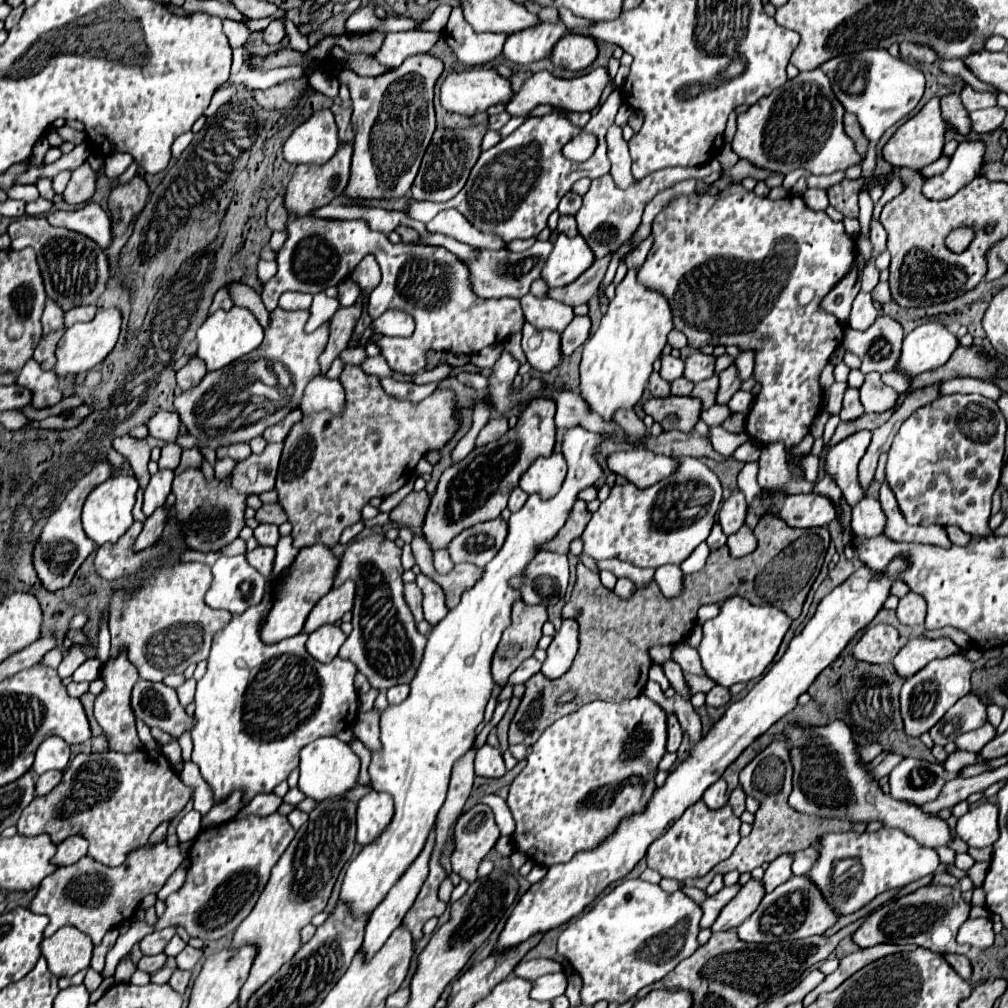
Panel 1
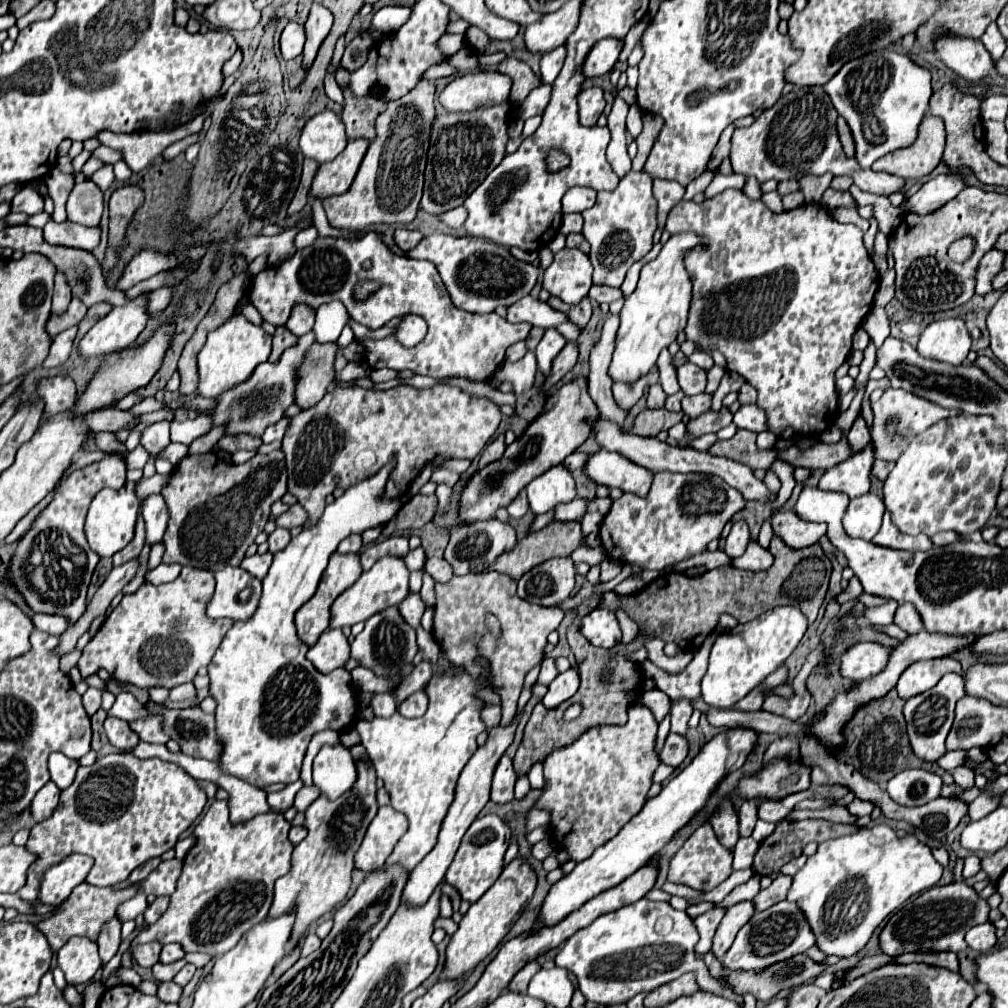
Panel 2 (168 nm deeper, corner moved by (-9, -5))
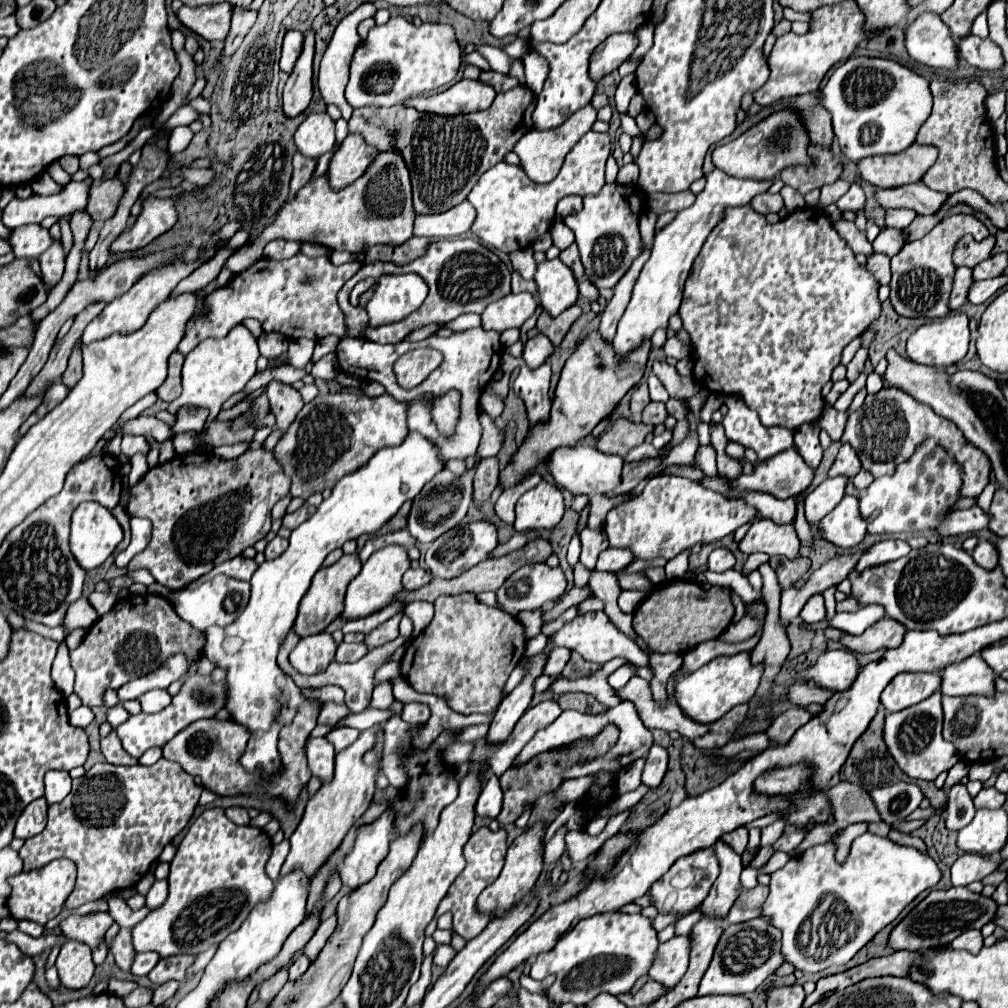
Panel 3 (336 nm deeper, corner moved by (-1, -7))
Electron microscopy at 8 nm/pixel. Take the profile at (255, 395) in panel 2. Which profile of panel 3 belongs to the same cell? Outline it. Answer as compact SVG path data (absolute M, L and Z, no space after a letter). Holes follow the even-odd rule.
M298 338L298 340L292 340L290 342L290 350L288 350L288 360L290 360L290 366L294 368L304 368L310 358L312 358L312 350L314 350L314 340L310 338Z

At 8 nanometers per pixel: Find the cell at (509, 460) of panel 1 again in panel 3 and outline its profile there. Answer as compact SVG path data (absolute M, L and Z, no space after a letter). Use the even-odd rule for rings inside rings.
M590 332L564 364L564 370L556 388L556 398L552 402L550 420L530 430L528 438L514 454L512 462L500 472L502 486L506 488L520 482L532 468L542 464L550 456L550 452L554 452L558 446L574 446L580 438L588 436L596 428L596 424L618 406L624 394L640 382L650 348L652 344L648 340L646 344L640 344L638 348L634 348L630 356L620 358L616 356L612 344L606 344L606 340L598 336L598 332Z

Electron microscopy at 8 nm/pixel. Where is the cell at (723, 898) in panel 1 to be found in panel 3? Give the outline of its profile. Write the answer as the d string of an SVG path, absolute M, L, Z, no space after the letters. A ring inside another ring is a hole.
M676 936L660 944L658 956L654 956L654 964L650 966L648 976L652 980L658 980L666 988L676 986L688 968L688 952L690 952L688 936Z

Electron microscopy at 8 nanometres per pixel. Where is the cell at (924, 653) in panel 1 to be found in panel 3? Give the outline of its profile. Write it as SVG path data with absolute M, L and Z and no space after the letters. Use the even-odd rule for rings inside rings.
M898 674L892 684L882 692L880 702L886 712L900 712L930 698L940 688L938 674Z

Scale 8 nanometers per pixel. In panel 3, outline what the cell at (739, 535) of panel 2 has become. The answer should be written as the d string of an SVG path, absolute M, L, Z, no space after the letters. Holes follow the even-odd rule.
M716 548L716 550L710 554L706 568L712 570L712 572L726 572L726 570L734 568L734 562L736 562L736 560L734 560L734 554L732 554L732 552L728 552L726 548Z

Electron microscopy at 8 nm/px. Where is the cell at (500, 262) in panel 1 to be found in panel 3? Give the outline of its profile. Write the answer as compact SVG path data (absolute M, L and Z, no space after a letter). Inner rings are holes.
M452 238L452 240L438 240L434 244L430 244L428 254L414 260L412 264L406 266L394 266L394 264L368 264L362 266L338 292L338 304L344 312L344 320L346 320L346 336L350 338L364 338L370 342L378 342L378 344L396 344L402 342L408 334L412 334L418 328L424 328L428 324L434 322L450 322L454 318L458 318L460 314L466 312L474 312L480 314L488 304L504 298L510 294L510 270L506 264L500 262L500 258L490 252L486 246L478 244L472 238ZM406 272L414 272L418 276L424 278L424 282L430 286L430 294L424 300L422 308L418 308L416 312L412 312L408 318L400 320L400 322L392 322L386 326L378 326L372 328L368 324L368 316L364 306L371 298L376 286L373 286L360 298L360 304L354 307L349 302L350 292L360 280L372 276L375 280L384 274L406 274Z

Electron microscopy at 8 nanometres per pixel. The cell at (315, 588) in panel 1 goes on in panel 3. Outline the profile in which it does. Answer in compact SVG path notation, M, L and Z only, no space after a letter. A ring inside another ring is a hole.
M348 554L342 556L336 564L328 566L328 568L320 568L312 580L310 590L306 592L306 596L300 602L300 610L298 610L298 618L294 622L294 630L298 636L312 636L312 634L320 634L332 620L336 620L342 610L344 610L344 594L348 584L358 576L362 568L362 562L358 560L358 554Z

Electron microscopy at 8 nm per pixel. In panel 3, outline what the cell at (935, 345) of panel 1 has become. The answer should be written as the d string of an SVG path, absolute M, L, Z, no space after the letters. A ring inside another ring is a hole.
M954 312L936 322L920 326L908 338L908 358L926 366L952 366L968 352L968 316Z

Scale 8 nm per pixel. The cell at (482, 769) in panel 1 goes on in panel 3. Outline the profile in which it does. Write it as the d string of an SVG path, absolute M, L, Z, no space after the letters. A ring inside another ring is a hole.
M492 774L476 802L476 814L496 818L500 814L500 808L502 808L502 788L500 788L500 780Z

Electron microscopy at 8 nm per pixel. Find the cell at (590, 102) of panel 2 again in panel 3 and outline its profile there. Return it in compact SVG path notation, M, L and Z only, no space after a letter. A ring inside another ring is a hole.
M588 104L588 106L580 108L578 112L574 112L574 114L572 114L560 128L556 128L556 130L544 130L544 132L536 129L530 130L534 132L534 136L524 136L524 138L516 144L516 148L514 148L514 152L516 152L516 154L520 156L520 160L522 160L522 168L524 168L526 176L528 176L532 182L540 182L540 184L552 182L552 180L556 178L556 174L560 172L560 168L562 168L564 156L566 156L566 154L570 152L570 148L578 142L578 136L582 136L584 132L588 132L588 130L592 128L594 120L596 120L596 110L592 108L592 104Z

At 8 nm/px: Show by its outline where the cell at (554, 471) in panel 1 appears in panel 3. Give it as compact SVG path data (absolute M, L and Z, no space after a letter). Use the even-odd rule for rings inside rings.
M540 482L536 488L528 490L520 496L516 504L516 532L530 530L552 530L564 514L564 498L562 490L554 484Z

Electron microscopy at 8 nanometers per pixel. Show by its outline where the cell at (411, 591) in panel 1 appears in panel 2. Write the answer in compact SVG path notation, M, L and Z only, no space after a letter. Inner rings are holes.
M410 594L410 596L400 604L400 612L402 612L402 616L406 618L406 622L408 622L412 628L418 628L420 618L422 618L422 614L424 614L424 602L422 602L420 594Z

